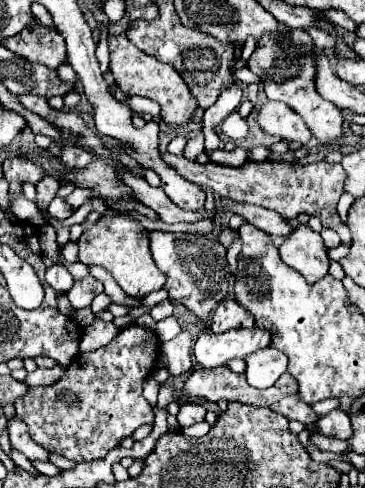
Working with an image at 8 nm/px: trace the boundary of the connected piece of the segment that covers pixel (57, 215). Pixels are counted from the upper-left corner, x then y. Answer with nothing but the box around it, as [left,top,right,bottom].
[47,199,71,219]

